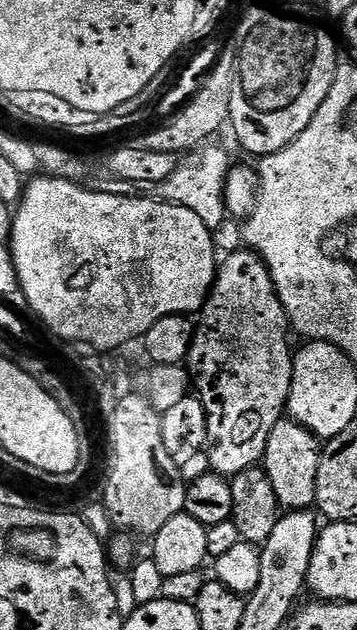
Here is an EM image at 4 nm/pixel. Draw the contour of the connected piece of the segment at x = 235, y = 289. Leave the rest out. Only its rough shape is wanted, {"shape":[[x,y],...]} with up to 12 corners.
{"shape":[[252,250],[220,261],[187,371],[226,478],[286,415],[291,329]]}

